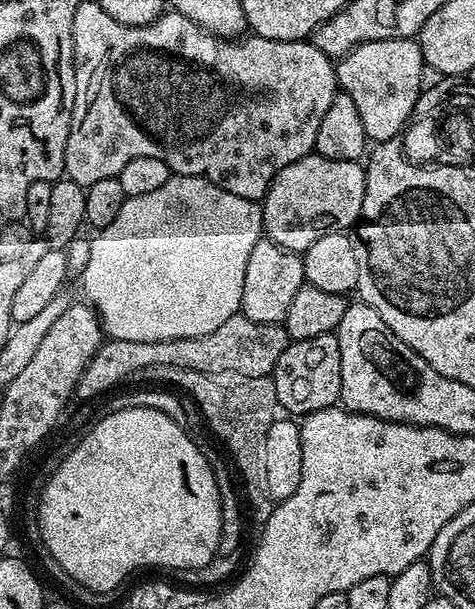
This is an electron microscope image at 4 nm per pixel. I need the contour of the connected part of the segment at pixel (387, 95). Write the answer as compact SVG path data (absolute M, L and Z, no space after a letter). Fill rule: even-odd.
M415 38L373 40L353 48L353 52L338 59L335 79L339 81L339 90L348 94L353 104L357 104L357 112L361 115L361 125L364 126L368 139L372 143L378 144L390 138L398 138L403 133L407 123L411 121L411 113L423 90L421 76L424 65L423 53Z

